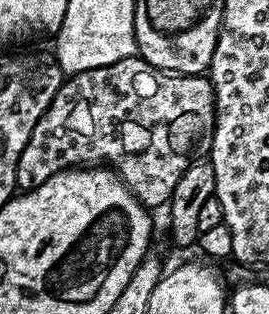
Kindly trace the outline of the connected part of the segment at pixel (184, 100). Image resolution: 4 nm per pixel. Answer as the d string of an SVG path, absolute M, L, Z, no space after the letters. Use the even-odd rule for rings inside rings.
M139 54L130 58L122 58L118 62L110 62L110 66L98 66L85 72L77 72L69 75L61 84L58 94L50 102L50 106L42 114L38 126L30 134L30 142L26 142L26 150L22 150L22 158L18 158L18 178L16 187L20 190L37 188L42 186L54 174L64 172L67 168L77 166L111 166L116 175L127 184L141 204L149 210L155 208L163 209L171 201L174 194L174 186L178 186L178 178L186 174L186 170L191 164L197 163L201 158L207 157L212 150L212 131L216 128L216 95L212 89L212 81L207 75L183 76L177 72L163 72L160 68L155 68L150 62L146 62Z

